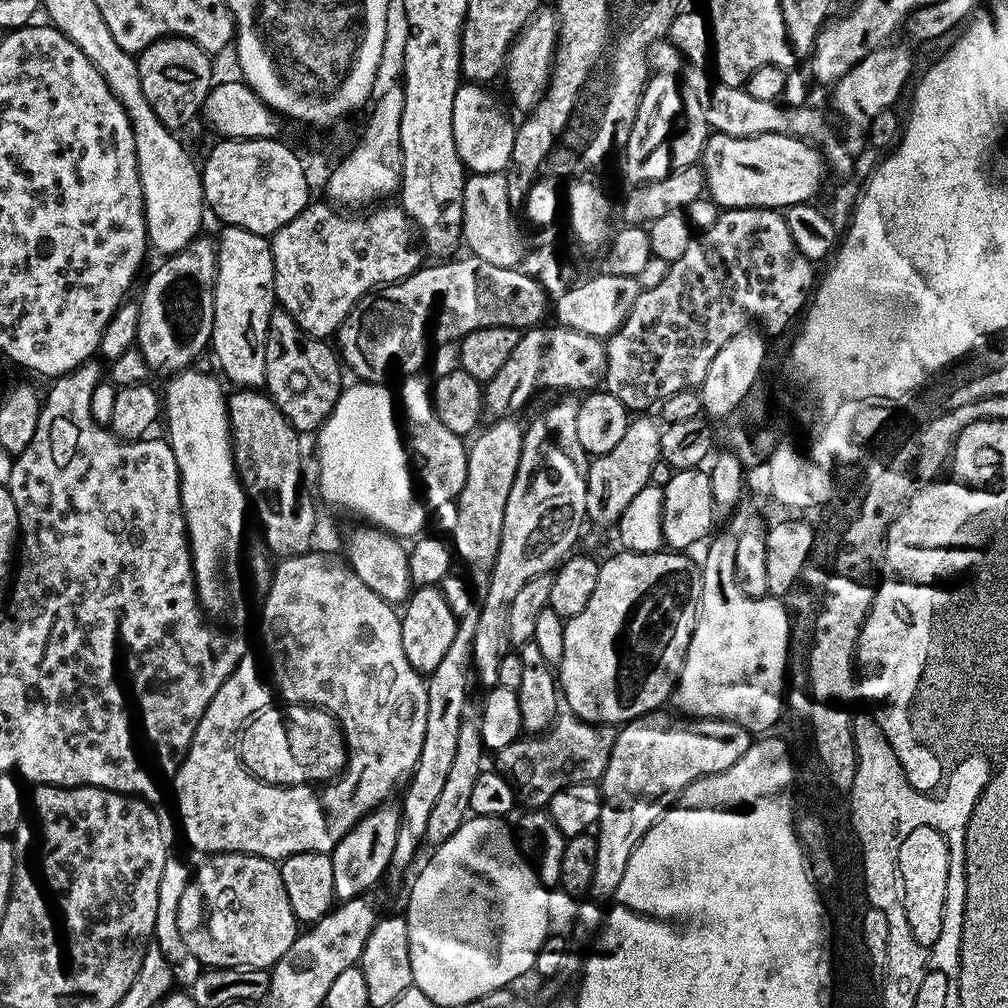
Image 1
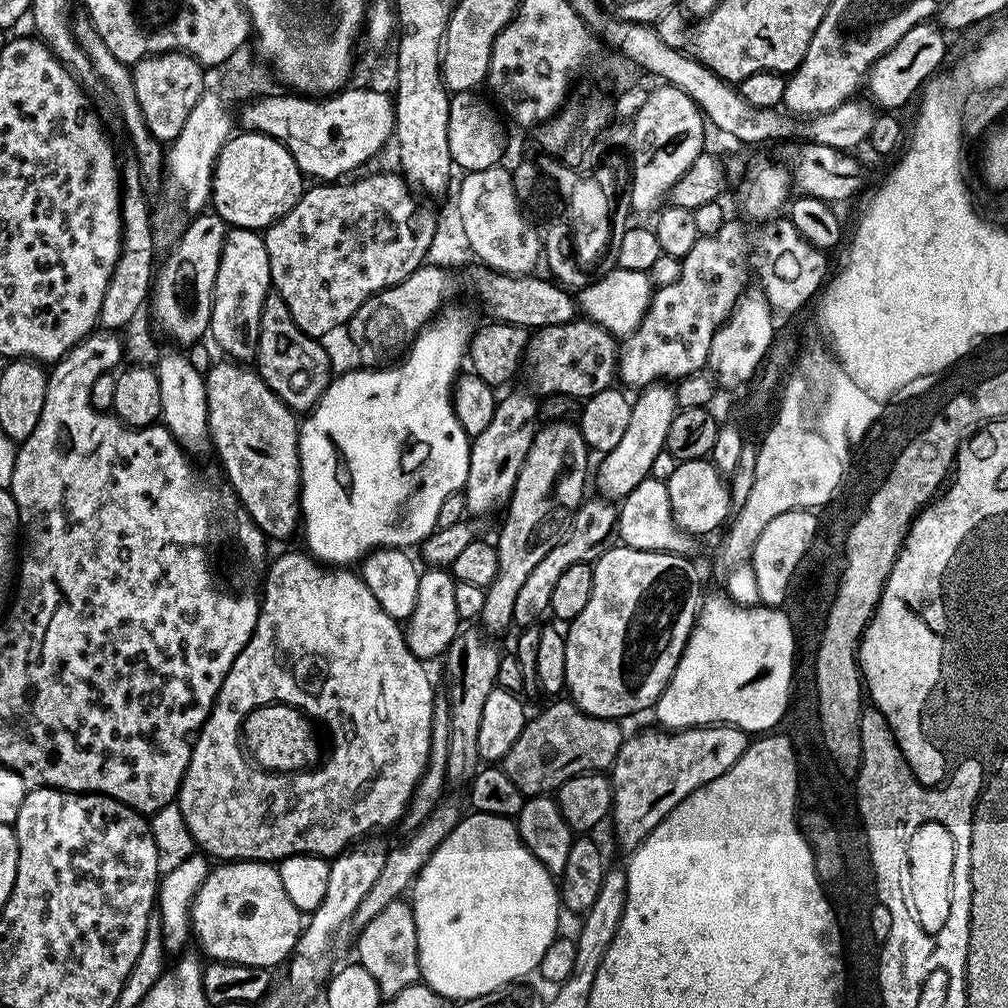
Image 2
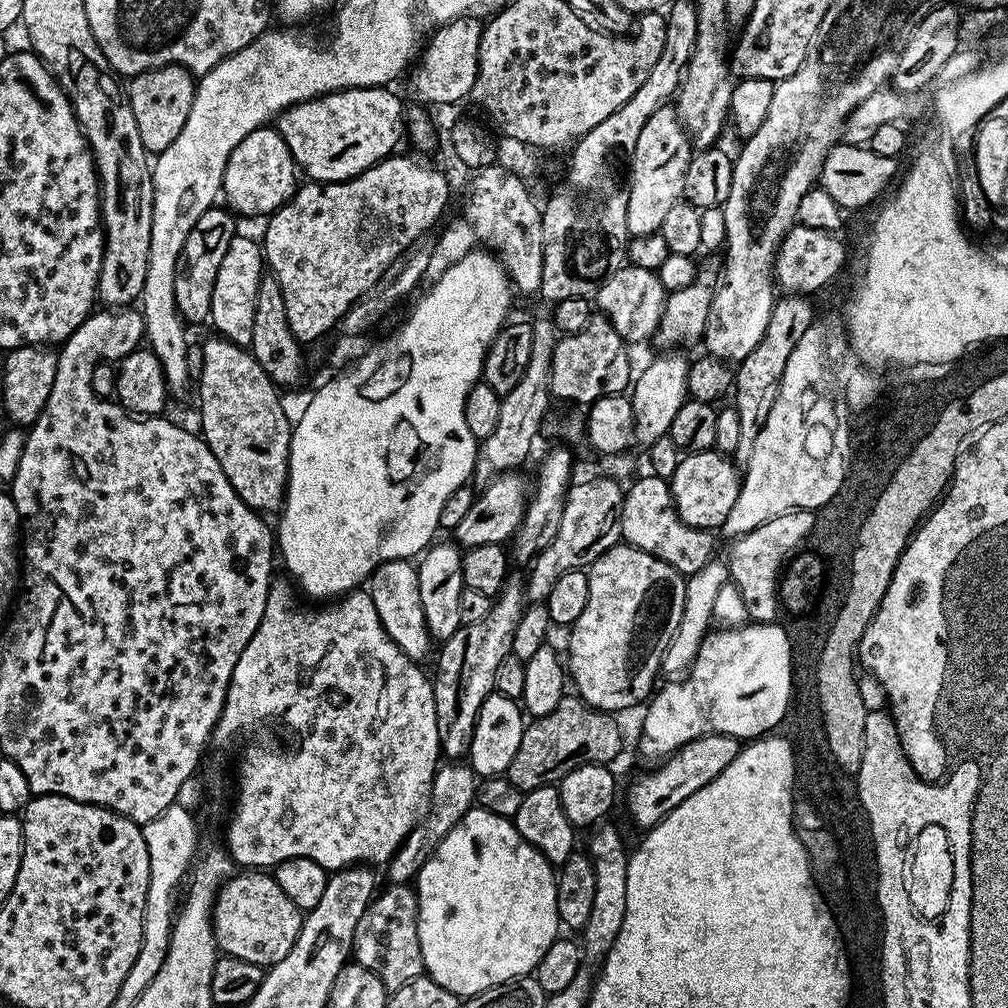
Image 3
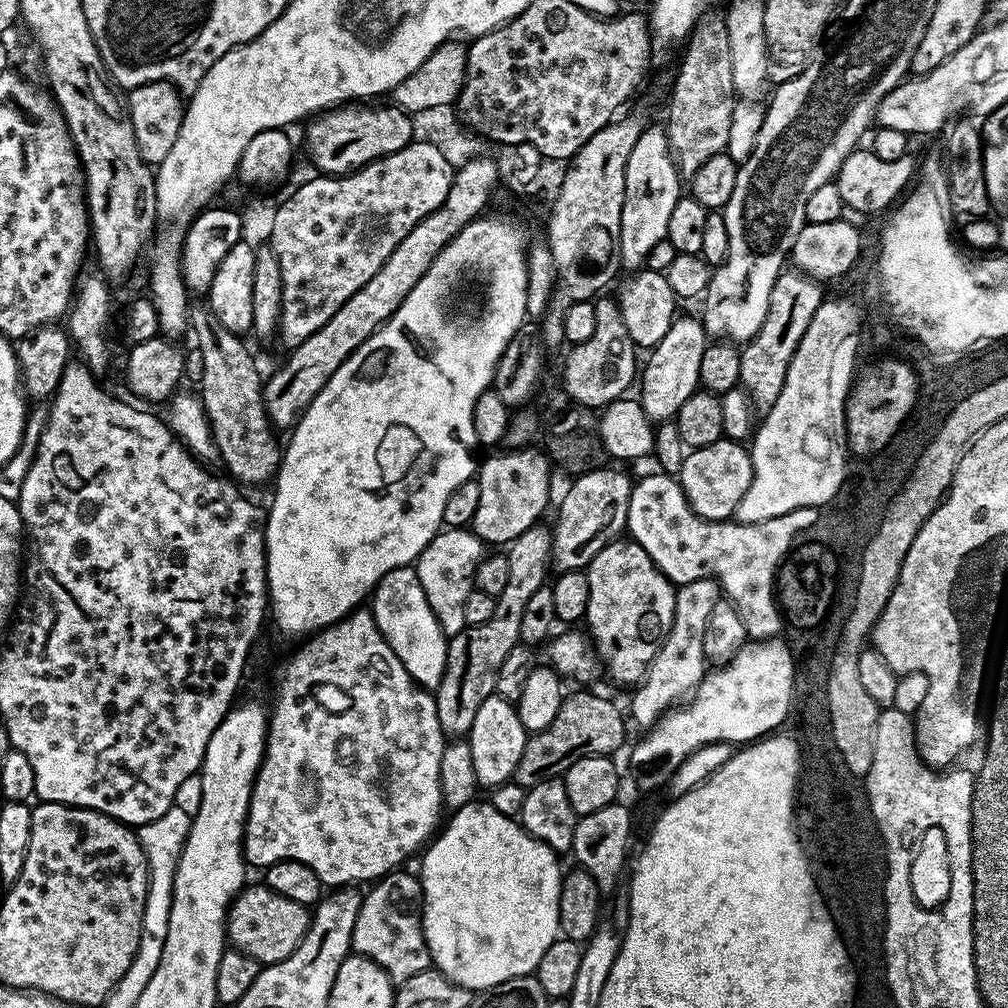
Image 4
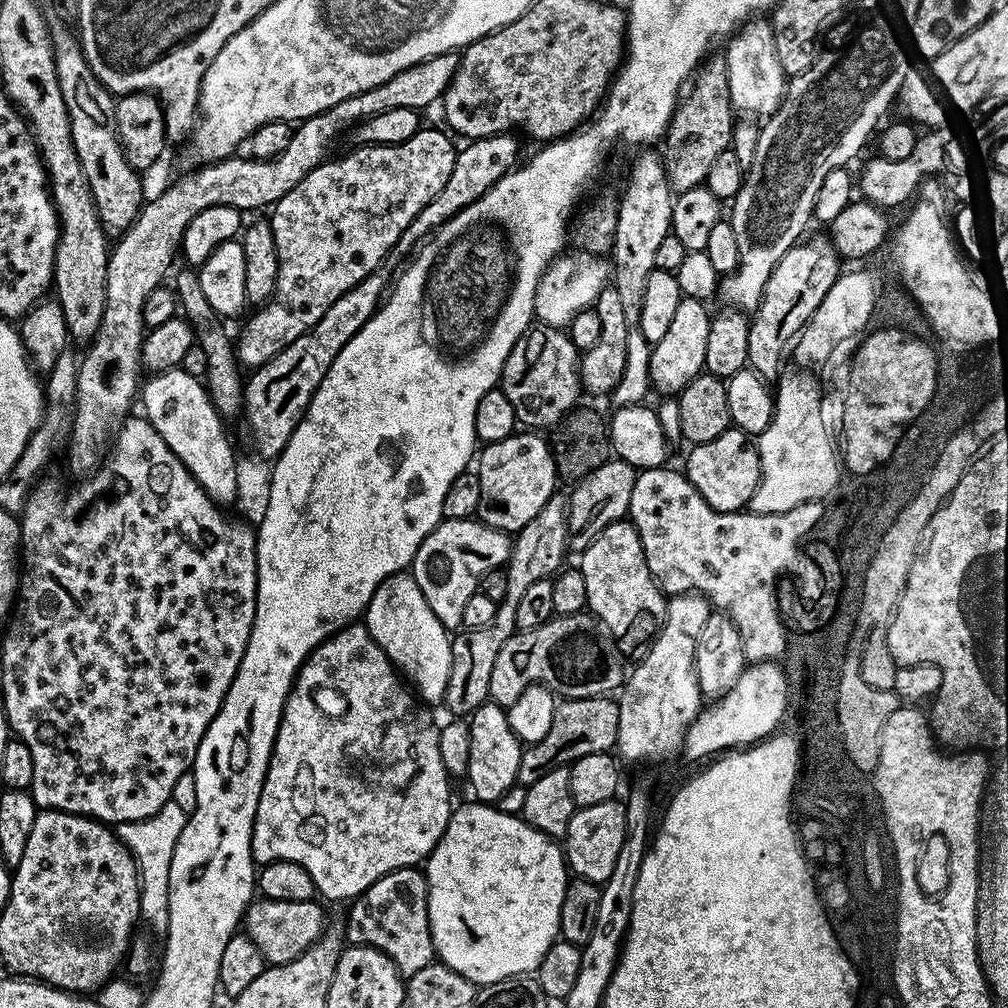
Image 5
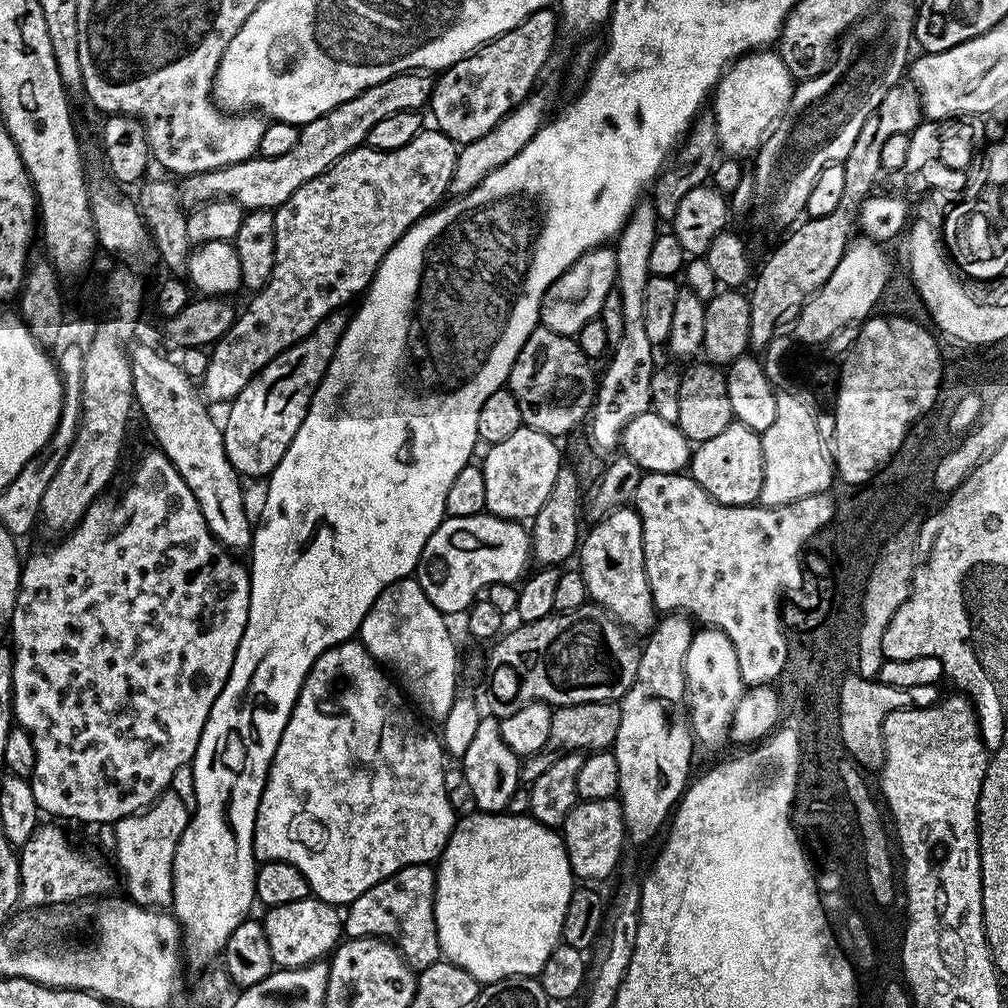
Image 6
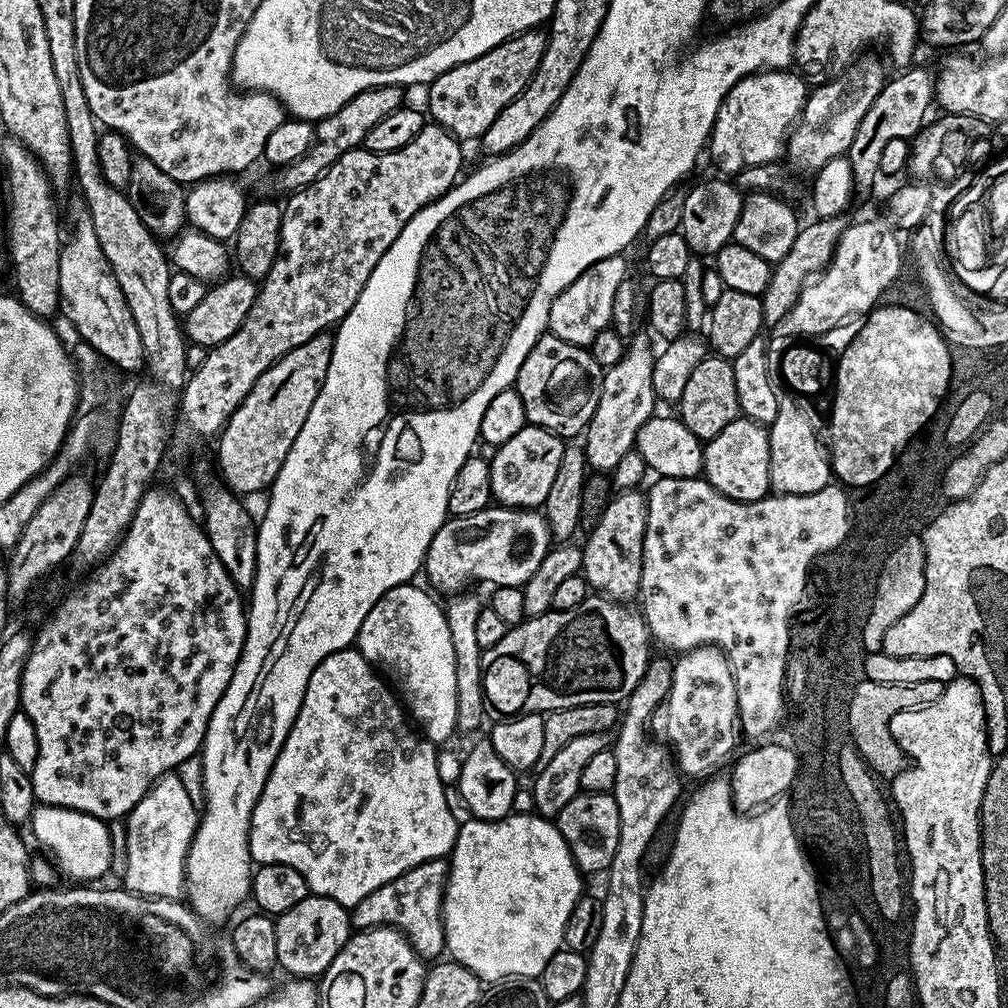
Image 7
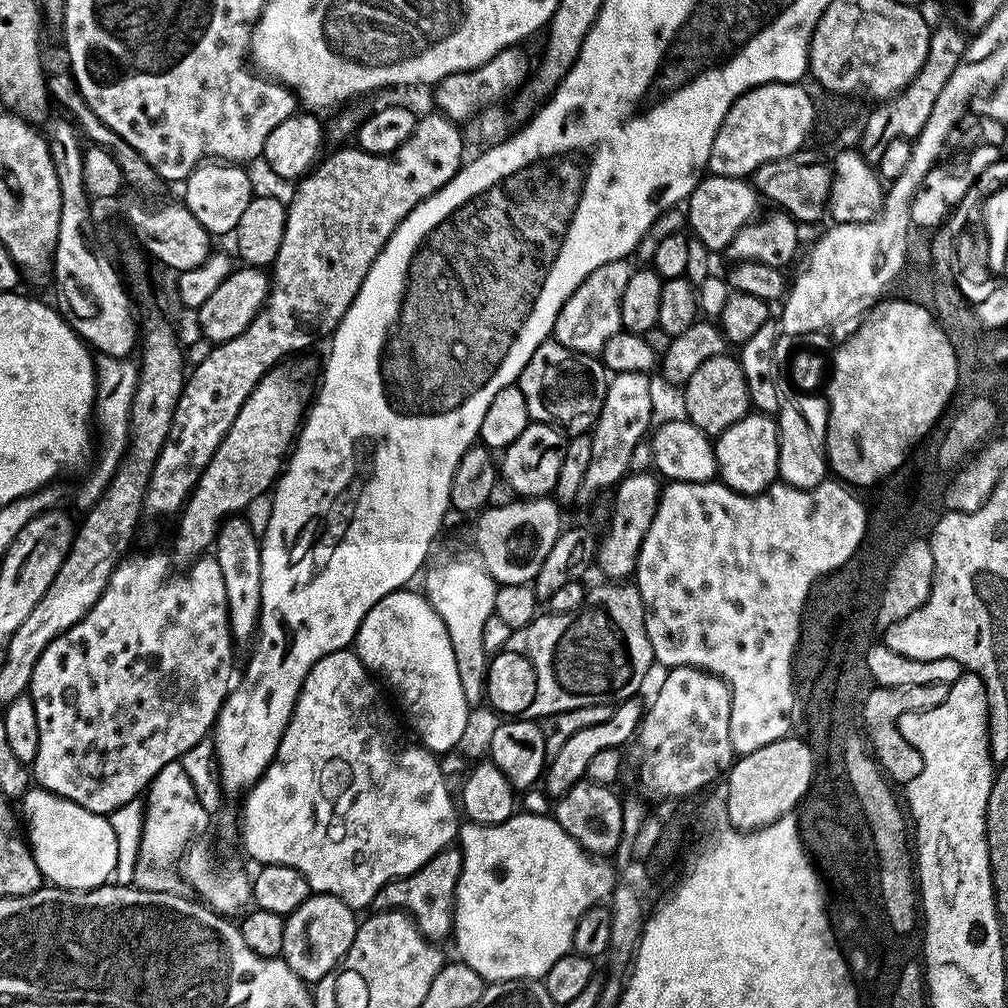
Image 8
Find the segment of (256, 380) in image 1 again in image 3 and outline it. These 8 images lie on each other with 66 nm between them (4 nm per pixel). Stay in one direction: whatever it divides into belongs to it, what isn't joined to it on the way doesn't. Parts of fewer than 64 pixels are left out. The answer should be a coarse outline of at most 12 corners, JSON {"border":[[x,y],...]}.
{"border":[[236,235],[218,266],[210,324],[251,345],[261,245]]}

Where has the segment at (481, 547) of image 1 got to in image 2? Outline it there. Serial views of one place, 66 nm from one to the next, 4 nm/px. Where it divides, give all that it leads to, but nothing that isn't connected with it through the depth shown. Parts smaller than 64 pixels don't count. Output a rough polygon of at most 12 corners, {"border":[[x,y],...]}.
{"border":[[512,392],[470,440],[469,513],[507,505],[536,437],[537,397]]}

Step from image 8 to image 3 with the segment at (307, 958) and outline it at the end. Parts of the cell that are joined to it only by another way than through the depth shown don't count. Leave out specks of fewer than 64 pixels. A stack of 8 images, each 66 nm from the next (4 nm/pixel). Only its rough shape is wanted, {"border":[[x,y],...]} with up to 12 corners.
{"border":[[240,870],[212,907],[216,947],[282,962],[302,910],[275,875]]}

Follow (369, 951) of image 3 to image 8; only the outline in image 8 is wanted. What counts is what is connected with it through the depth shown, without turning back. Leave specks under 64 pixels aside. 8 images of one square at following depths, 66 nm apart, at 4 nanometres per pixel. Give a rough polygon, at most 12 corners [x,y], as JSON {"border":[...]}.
{"border":[[459,847],[378,890],[371,907],[407,912],[426,939],[453,935]]}

